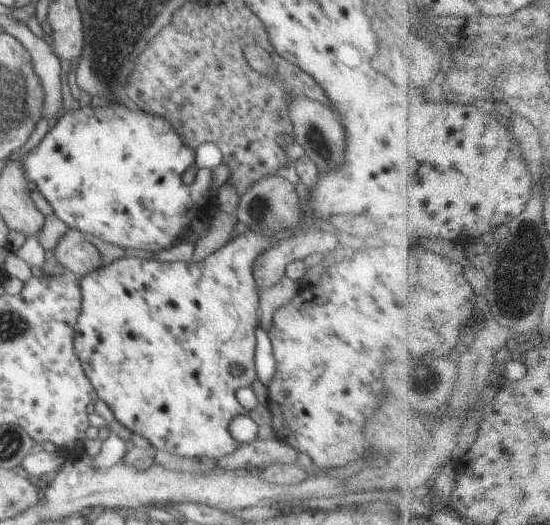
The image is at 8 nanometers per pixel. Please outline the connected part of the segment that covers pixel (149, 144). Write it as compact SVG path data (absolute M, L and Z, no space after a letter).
M107 103L102 106L90 104L87 106L79 107L72 111L63 111L58 121L48 130L43 139L35 148L29 150L22 158L22 173L28 182L35 182L35 186L41 193L41 196L45 200L49 201L49 204L53 207L54 214L57 215L69 229L75 229L81 234L93 234L105 242L111 242L115 246L121 246L121 248L139 248L139 250L151 250L151 252L159 252L176 246L182 242L184 233L191 232L190 226L194 218L197 218L201 206L204 208L204 212L211 211L216 206L216 195L213 190L210 190L210 185L213 184L213 173L206 168L199 168L195 174L195 180L192 184L185 184L183 182L183 174L195 164L195 149L192 149L183 143L181 135L173 128L173 125L161 115L157 116L143 109L139 109L137 106L133 106L130 103Z

